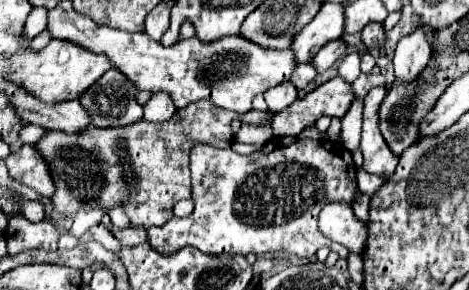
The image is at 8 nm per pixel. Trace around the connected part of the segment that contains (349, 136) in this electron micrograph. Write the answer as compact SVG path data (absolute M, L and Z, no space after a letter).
M355 100L352 102L348 113L342 119L342 139L344 147L354 151L360 143L360 131L362 131L363 102Z

